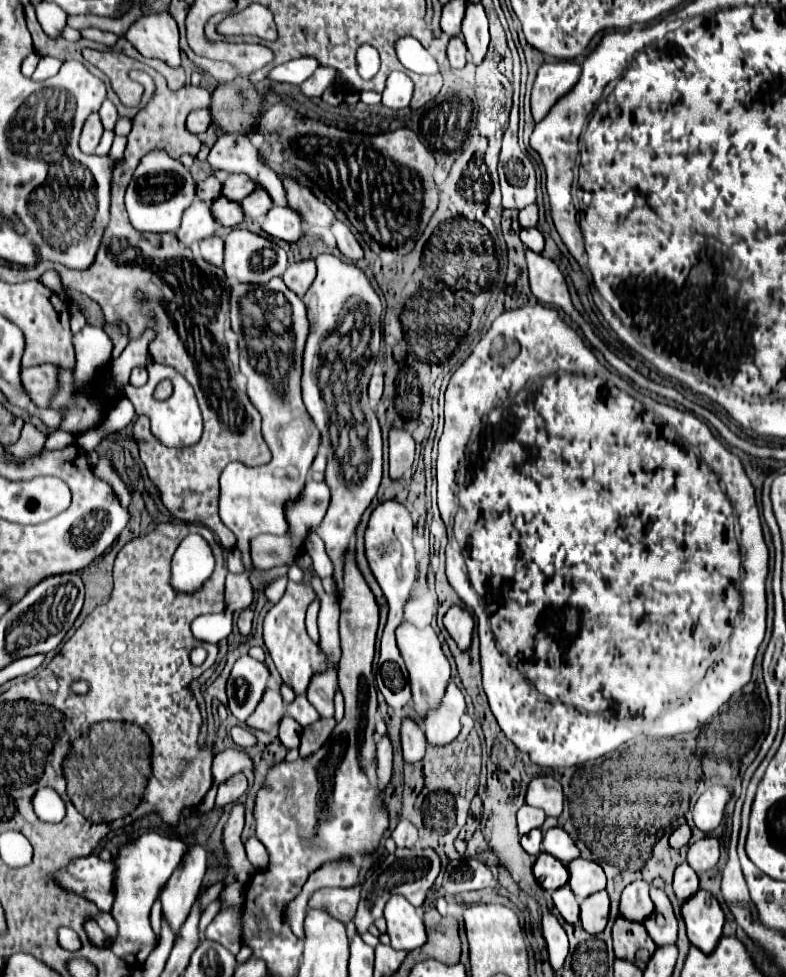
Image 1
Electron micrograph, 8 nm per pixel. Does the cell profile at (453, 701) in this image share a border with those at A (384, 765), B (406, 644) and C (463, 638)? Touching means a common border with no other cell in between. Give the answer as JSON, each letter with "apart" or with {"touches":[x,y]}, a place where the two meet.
{"A":"apart","B":{"touches":[438,702]},"C":"apart"}

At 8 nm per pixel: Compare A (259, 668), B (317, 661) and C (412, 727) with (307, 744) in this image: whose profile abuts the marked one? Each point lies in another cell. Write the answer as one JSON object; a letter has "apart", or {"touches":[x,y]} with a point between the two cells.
{"A":"apart","B":"apart","C":"apart"}

